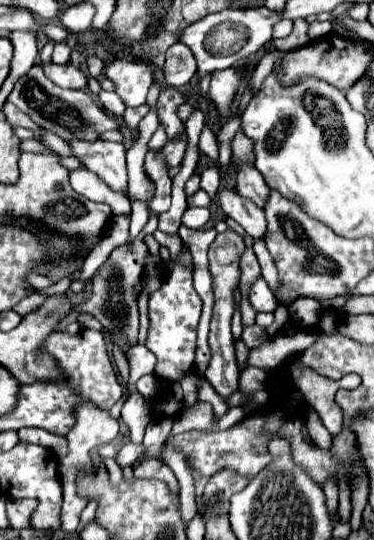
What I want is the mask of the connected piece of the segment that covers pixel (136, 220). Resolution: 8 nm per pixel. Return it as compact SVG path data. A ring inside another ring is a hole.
M135 201L131 206L131 227L129 227L129 239L127 239L129 243L133 243L133 241L135 241L135 237L141 233L141 229L145 227L150 216L149 210L143 202Z

